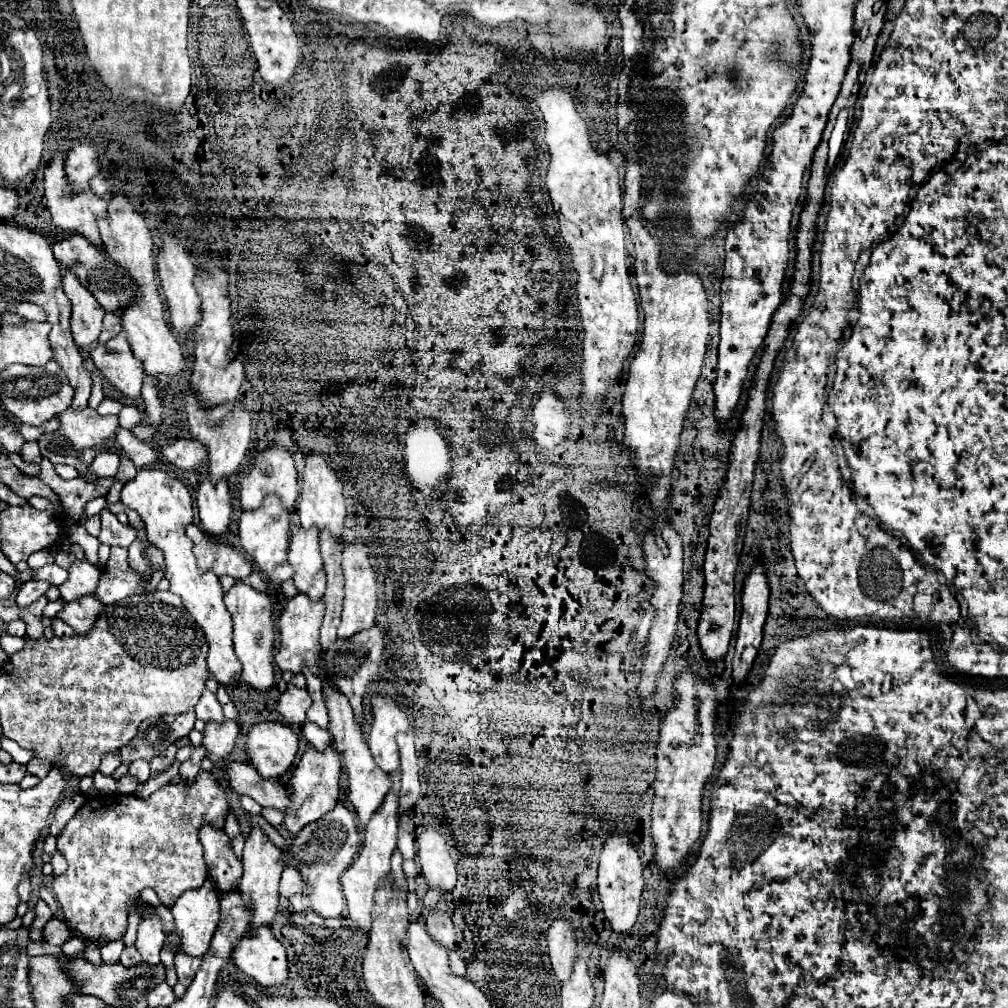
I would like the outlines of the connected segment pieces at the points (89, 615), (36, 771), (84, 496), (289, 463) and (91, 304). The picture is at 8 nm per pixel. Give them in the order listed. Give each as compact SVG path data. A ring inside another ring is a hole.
M83 596L75 602L65 604L63 612L59 612L59 618L63 622L67 622L69 626L73 626L81 636L87 636L97 620L97 616L101 614L103 604L93 598L93 596Z
M33 758L29 764L27 764L27 772L37 776L37 778L45 778L51 770L51 762L45 760L45 758Z
M43 460L41 466L39 466L39 474L37 474L39 480L43 480L51 490L55 490L55 494L59 494L61 502L63 502L63 510L65 510L65 516L71 520L71 522L77 522L83 514L83 508L85 504L91 500L91 498L97 498L97 496L103 496L105 492L109 492L109 488L113 486L115 478L101 478L97 480L97 488L95 484L85 484L85 480L81 478L73 478L73 480L63 480L57 476L55 468L51 462Z
M273 444L257 454L253 470L243 478L239 486L241 508L257 508L267 494L277 494L285 508L293 510L297 498L297 470L287 448Z
M63 268L63 292L69 296L71 306L73 306L73 312L71 312L71 334L73 334L73 342L79 348L87 348L93 342L97 342L97 338L101 334L102 320L106 312L97 300L95 300L93 294L79 282L79 278L73 272L69 272L67 268Z

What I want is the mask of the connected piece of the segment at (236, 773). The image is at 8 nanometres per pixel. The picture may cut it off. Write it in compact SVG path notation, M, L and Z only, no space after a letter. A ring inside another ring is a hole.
M227 764L227 778L231 788L241 796L251 796L265 808L285 812L289 808L289 790L277 780L265 780L251 764Z

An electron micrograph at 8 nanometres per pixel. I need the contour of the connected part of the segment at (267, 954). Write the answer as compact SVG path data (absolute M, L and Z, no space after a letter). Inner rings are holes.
M257 928L255 932L247 932L237 944L233 946L231 960L241 968L247 976L251 976L257 984L263 988L279 988L289 978L289 966L287 966L287 954L283 944L271 934L271 928Z

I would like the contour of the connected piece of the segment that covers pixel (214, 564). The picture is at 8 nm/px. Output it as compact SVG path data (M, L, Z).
M189 524L189 538L193 540L195 556L201 572L209 570L217 576L233 576L235 580L243 580L253 572L251 560L235 550L231 544L221 542L205 534L197 524Z

